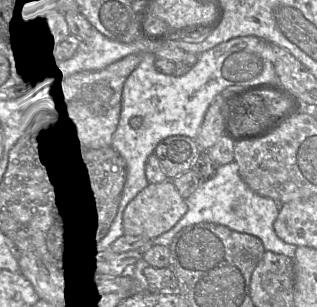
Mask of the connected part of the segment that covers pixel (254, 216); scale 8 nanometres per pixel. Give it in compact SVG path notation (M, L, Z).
M235 161L219 166L215 176L201 181L199 187L185 200L188 207L187 212L170 230L154 238L152 244L170 246L175 235L184 227L200 222L210 222L256 236L262 241L266 251L294 258L297 246L281 240L273 227L281 204L254 192L241 179L239 167Z

